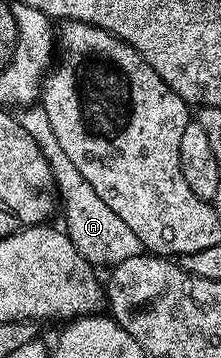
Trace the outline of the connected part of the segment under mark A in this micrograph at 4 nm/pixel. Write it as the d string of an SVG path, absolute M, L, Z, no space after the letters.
M42 104L27 105L22 111L17 113L16 117L22 128L26 130L29 136L34 138L40 153L46 158L51 168L53 185L61 200L62 212L64 208L64 218L66 220L64 231L70 240L74 242L74 246L78 252L86 258L89 264L96 268L102 268L102 266L113 268L118 262L124 262L128 258L141 255L144 250L141 246L141 239L134 234L134 230L131 230L130 226L126 226L126 222L123 222L122 218L118 218L118 214L114 210L110 210L110 206L107 206L106 202L102 202L102 198L95 193L90 182L79 173L78 166L74 165L74 162L70 162L70 158L67 157L66 153L62 150L62 146L59 145L58 138L54 138L54 128L50 124L50 118L47 117L44 106Z

